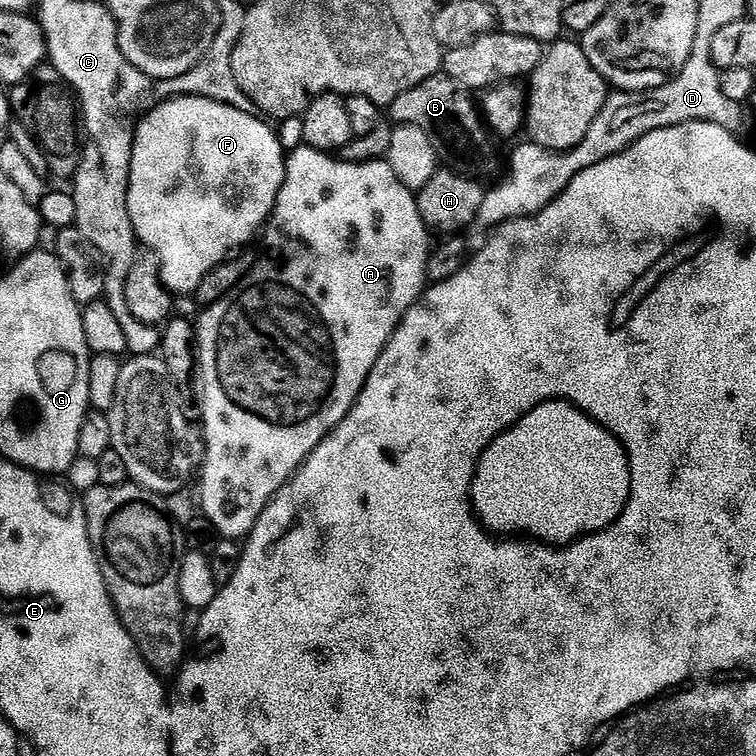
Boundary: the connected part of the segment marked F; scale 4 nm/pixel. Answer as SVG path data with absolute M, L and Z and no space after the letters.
M177 96L176 99L157 103L137 123L136 137L132 147L130 178L128 179L128 213L130 214L130 222L136 231L137 241L143 247L145 244L152 251L153 258L151 257L151 259L160 273L160 281L168 288L169 292L173 294L179 294L179 292L195 293L198 282L202 282L202 278L206 278L206 274L210 274L210 270L214 270L214 266L218 266L233 254L244 250L244 247L256 235L256 239L261 235L262 229L267 225L276 205L278 194L282 190L286 153L280 144L279 135L274 131L274 128L271 128L273 125L271 123L268 123L269 125L263 124L263 122L268 123L259 115L243 113L242 110L236 110L233 106L222 105L216 101L207 100L205 97Z

